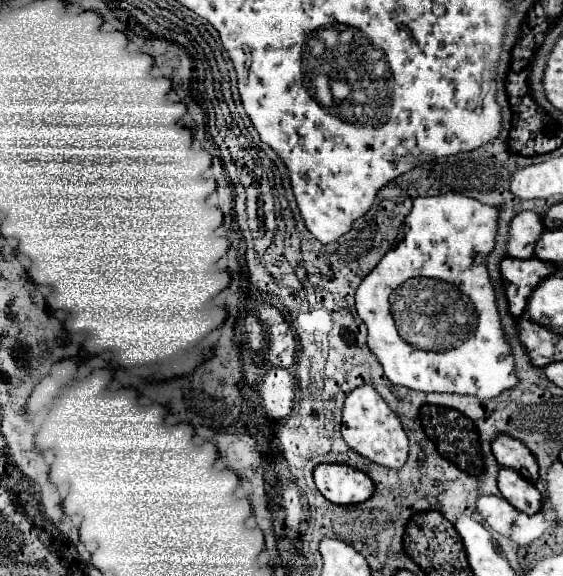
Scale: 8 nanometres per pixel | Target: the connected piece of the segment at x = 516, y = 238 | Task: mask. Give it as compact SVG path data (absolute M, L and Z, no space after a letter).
M521 211L509 223L507 255L513 259L531 259L539 235L545 231L543 217L533 211Z

